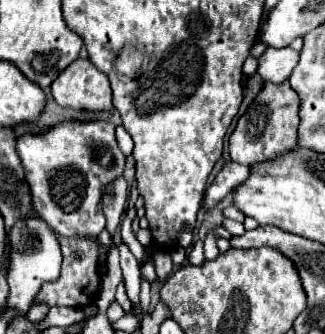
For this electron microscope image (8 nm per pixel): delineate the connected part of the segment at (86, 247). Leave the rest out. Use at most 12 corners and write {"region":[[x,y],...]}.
{"region":[[59,238],[63,266],[35,304],[85,308],[99,294],[99,244]]}

